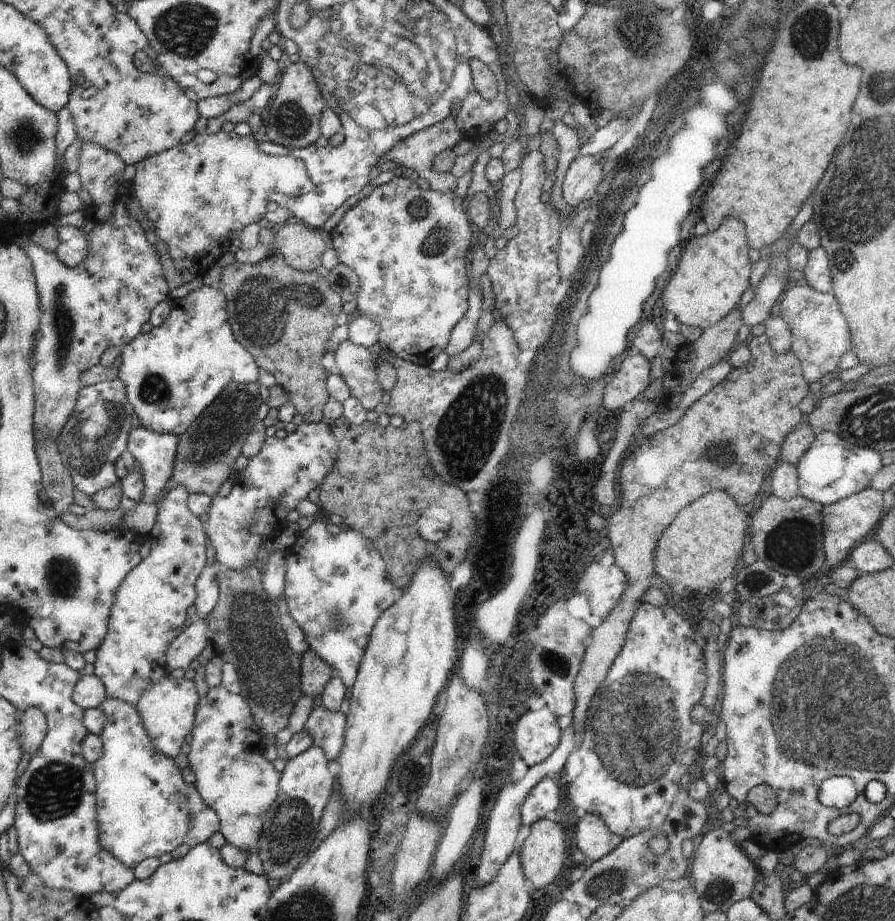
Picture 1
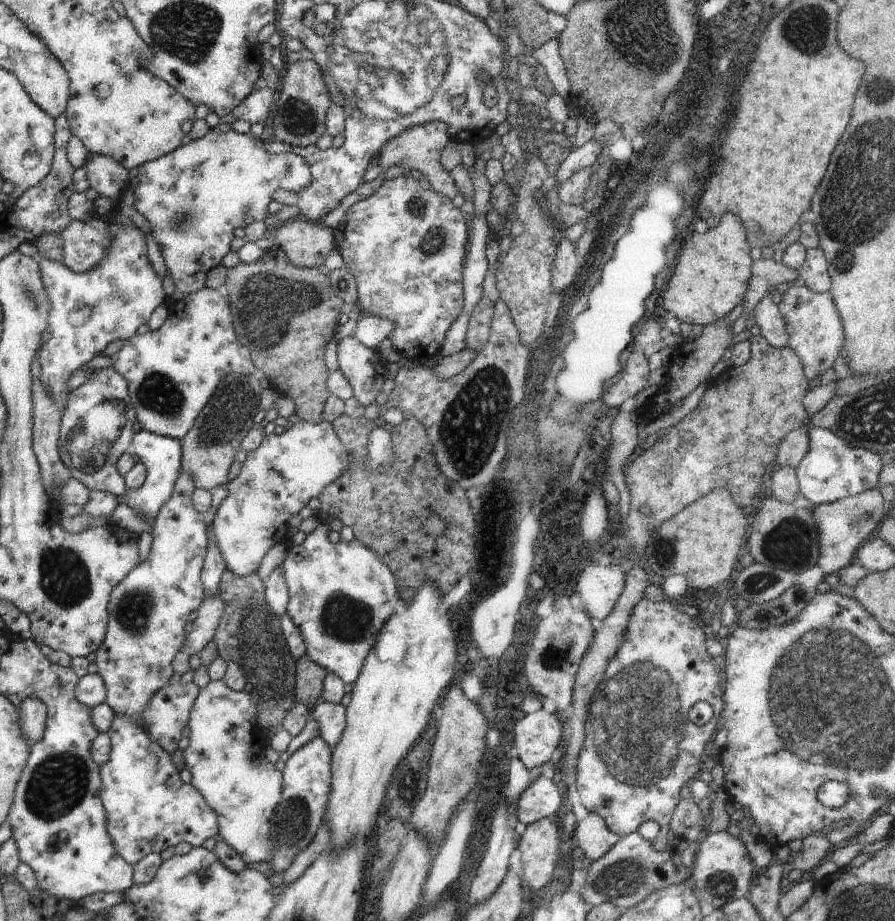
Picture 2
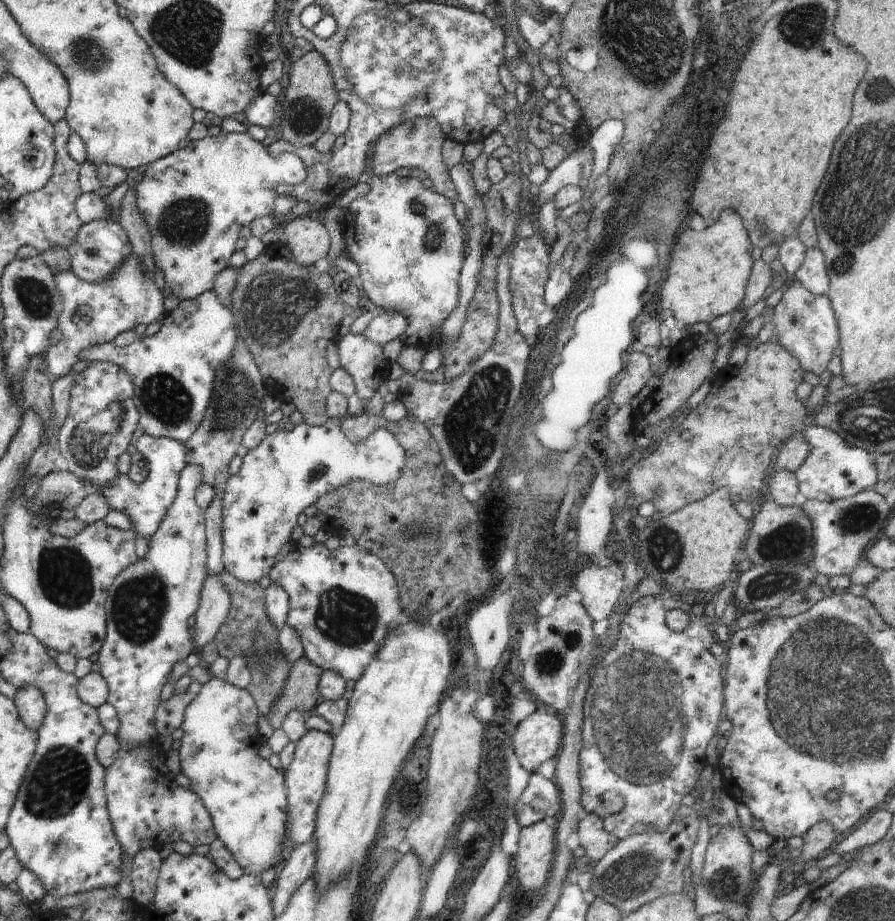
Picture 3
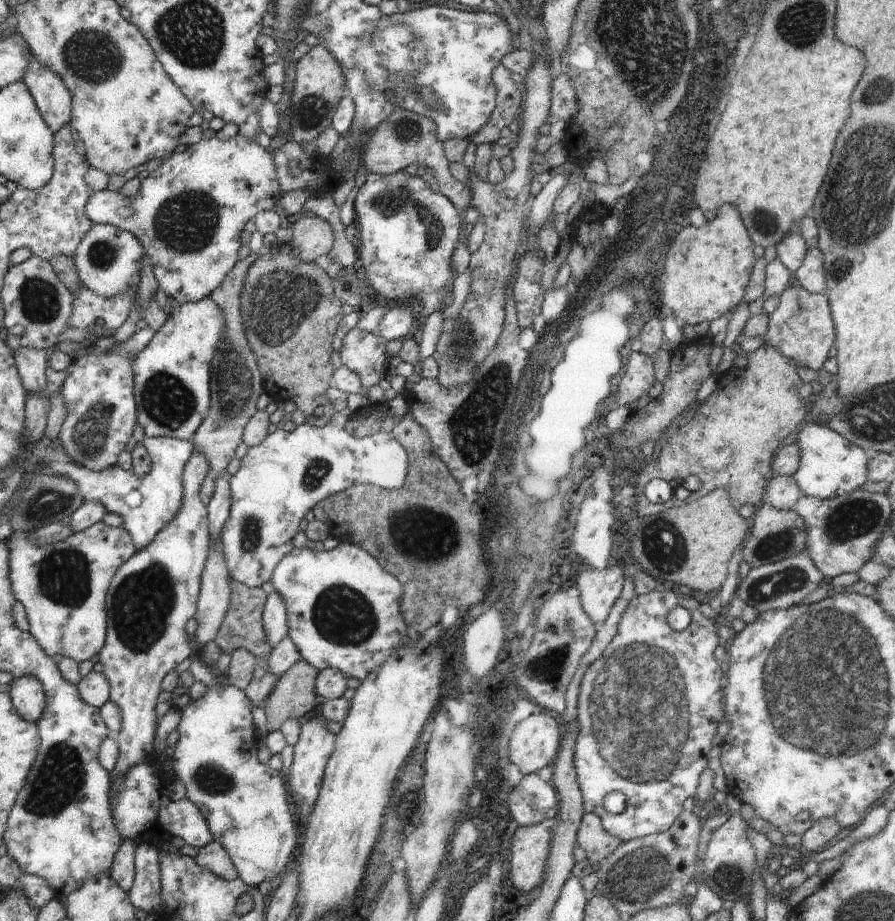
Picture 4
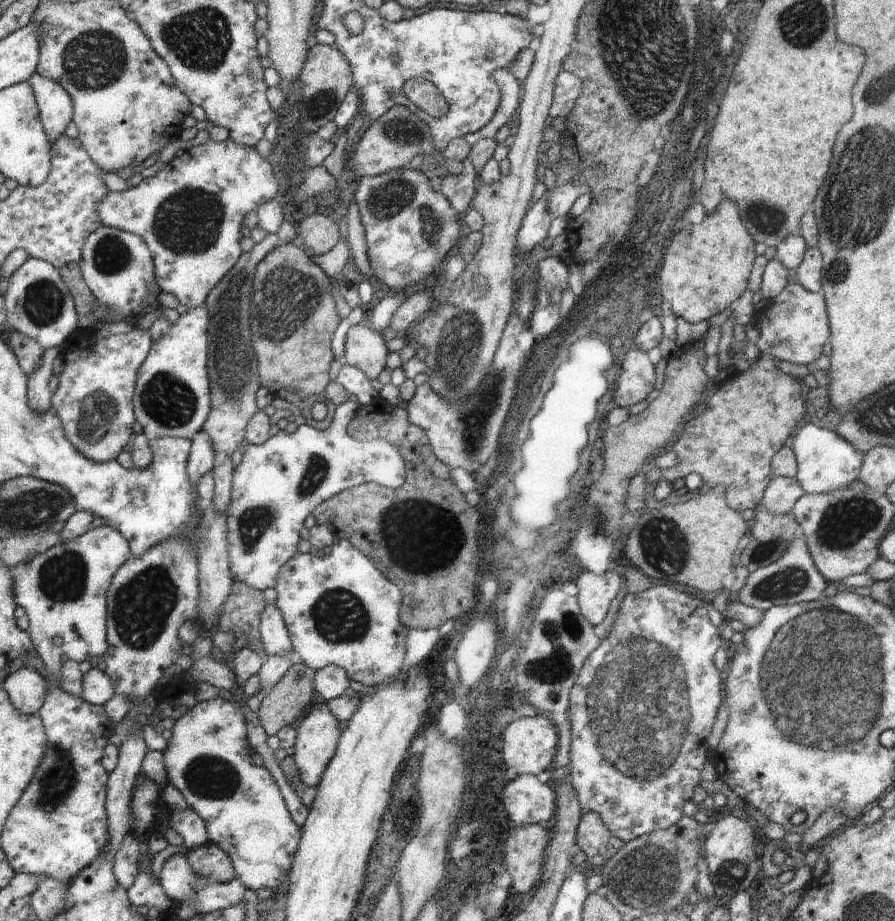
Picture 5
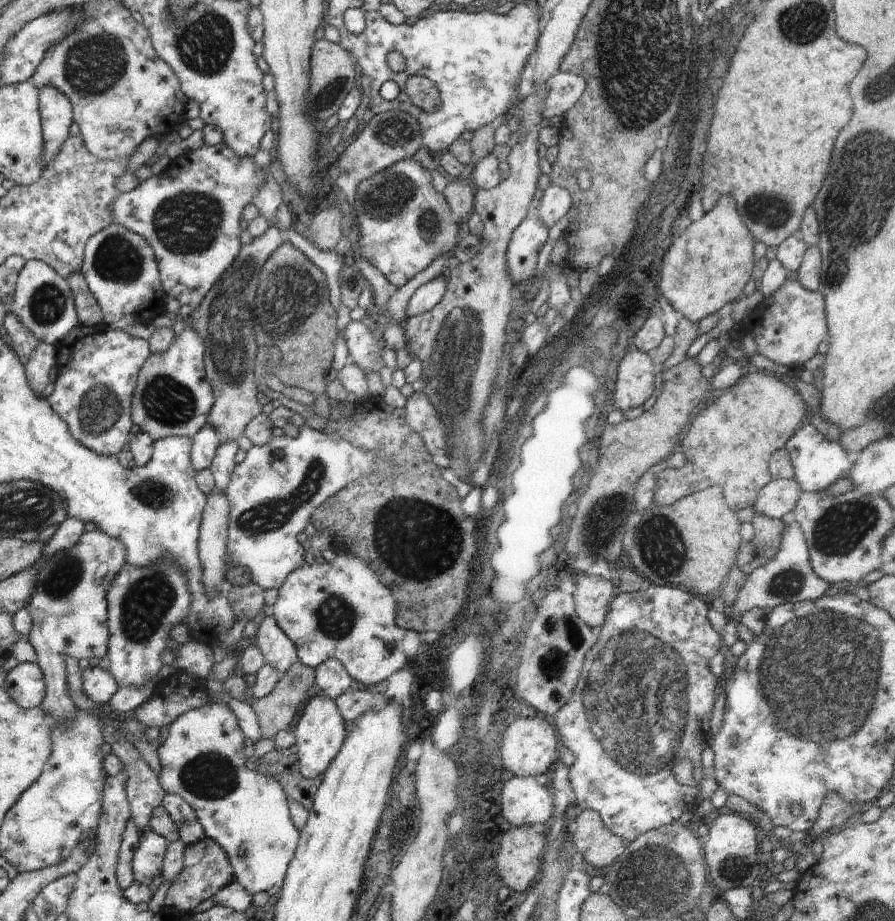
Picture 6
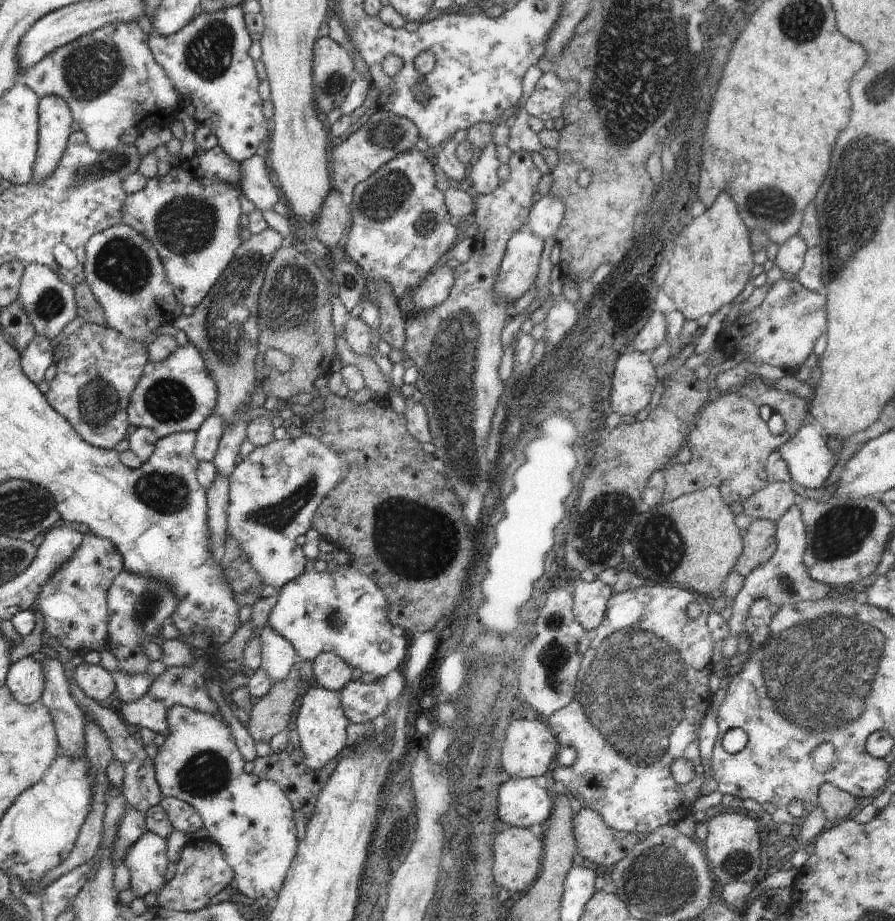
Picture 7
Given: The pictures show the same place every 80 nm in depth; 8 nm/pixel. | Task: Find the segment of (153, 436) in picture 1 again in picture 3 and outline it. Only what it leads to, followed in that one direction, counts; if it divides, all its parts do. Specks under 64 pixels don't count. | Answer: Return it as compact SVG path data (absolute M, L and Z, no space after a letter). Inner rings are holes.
M144 433L131 446L131 450L138 450L149 462L149 473L137 486L129 485L125 479L119 486L103 486L96 488L100 496L105 498L111 509L124 512L132 523L132 531L140 538L149 539L160 526L160 521L167 515L168 509L175 501L179 478L182 470L186 468L189 454L184 443L170 437L153 437Z

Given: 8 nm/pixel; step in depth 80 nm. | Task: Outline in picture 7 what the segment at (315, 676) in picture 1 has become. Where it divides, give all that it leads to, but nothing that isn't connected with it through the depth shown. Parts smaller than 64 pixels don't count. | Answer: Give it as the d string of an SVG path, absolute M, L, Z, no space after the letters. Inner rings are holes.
M303 660L295 662L295 665L292 666L292 670L285 680L272 685L270 692L268 692L264 698L257 700L257 703L250 709L250 719L247 722L247 725L245 725L250 736L254 738L256 743L269 743L274 735L281 733L282 731L288 731L287 726L290 726L290 720L292 720L294 702L296 702L298 696L304 692L304 688L308 686L312 674L312 661Z

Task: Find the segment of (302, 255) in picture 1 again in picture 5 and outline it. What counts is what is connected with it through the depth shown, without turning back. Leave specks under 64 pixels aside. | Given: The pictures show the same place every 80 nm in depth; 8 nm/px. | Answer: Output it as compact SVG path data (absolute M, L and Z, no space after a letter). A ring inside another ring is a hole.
M316 212L301 220L299 234L310 256L312 253L321 255L330 252L340 238L338 221L326 213Z

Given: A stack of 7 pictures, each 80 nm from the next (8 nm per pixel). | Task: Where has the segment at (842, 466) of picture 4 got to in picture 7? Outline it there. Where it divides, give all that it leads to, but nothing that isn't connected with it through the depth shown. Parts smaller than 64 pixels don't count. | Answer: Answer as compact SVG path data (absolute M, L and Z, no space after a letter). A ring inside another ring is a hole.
M815 425L802 426L778 451L788 465L792 481L804 488L820 488L838 460Z

